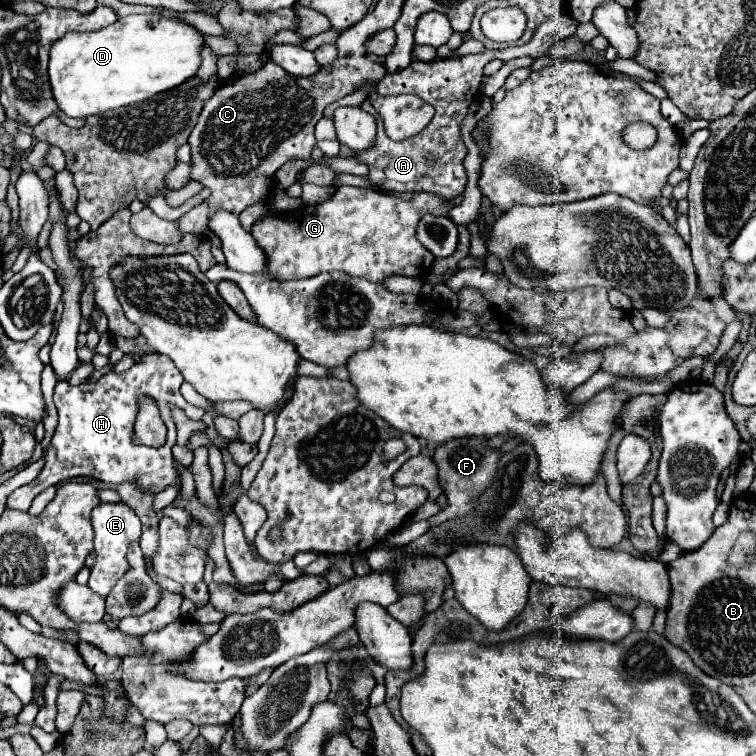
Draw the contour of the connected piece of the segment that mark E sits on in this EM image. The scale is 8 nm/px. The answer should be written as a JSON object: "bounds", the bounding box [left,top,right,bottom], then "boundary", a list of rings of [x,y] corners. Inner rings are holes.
{"bounds":[88,502,140,596],"boundary":[[[102,502],[92,512],[92,524],[94,524],[95,534],[94,549],[97,554],[94,566],[90,570],[88,586],[100,596],[108,596],[108,592],[114,588],[114,584],[120,580],[120,576],[124,576],[124,572],[128,570],[126,548],[130,542],[140,540],[140,520],[132,512],[132,508],[128,508],[126,504],[104,504]]]}

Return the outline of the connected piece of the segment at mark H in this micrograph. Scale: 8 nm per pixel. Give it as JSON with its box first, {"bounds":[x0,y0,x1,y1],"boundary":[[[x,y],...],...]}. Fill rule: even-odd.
{"bounds":[6,354,204,512],"boundary":[[[144,354],[140,362],[136,362],[126,372],[110,372],[102,376],[98,382],[86,382],[82,386],[64,384],[60,380],[54,392],[54,404],[58,408],[58,428],[54,432],[52,444],[46,452],[46,466],[40,472],[38,480],[14,490],[8,500],[6,508],[28,512],[32,500],[46,490],[48,486],[60,484],[62,480],[88,476],[102,480],[106,484],[124,484],[134,482],[138,488],[158,494],[168,486],[180,486],[180,470],[172,456],[172,446],[176,444],[176,424],[172,420],[172,406],[184,410],[184,414],[192,420],[200,420],[204,410],[188,404],[180,394],[182,374],[172,364],[168,356],[162,354]],[[148,394],[160,404],[160,412],[168,424],[168,440],[162,448],[148,448],[148,446],[134,446],[132,432],[134,420],[138,412],[138,396]]]}

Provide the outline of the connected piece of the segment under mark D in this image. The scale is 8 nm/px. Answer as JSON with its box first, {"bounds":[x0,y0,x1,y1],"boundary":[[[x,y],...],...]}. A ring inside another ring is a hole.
{"bounds":[48,14,206,118],"boundary":[[[138,14],[138,16],[118,18],[108,28],[102,28],[98,32],[68,34],[52,46],[50,66],[48,66],[52,92],[58,102],[58,108],[64,114],[70,114],[72,118],[88,118],[92,114],[102,114],[108,110],[130,106],[134,102],[148,100],[160,92],[172,90],[182,82],[194,78],[198,68],[202,66],[200,52],[204,46],[206,42],[196,28],[172,18],[164,18],[158,14],[150,16]]]}

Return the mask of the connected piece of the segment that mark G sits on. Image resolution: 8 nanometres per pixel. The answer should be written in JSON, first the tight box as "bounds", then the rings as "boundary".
{"bounds":[252,186,462,282],"boundary":[[[340,186],[336,194],[316,206],[304,206],[294,216],[264,218],[254,224],[252,236],[258,246],[270,256],[270,268],[278,280],[300,280],[320,272],[342,270],[350,276],[362,276],[370,282],[382,282],[392,274],[406,274],[418,278],[422,274],[424,254],[424,276],[430,272],[434,256],[416,238],[416,226],[426,212],[440,210],[446,214],[452,206],[460,204],[462,196],[452,204],[440,204],[436,196],[414,194],[410,202],[354,186]]]}

